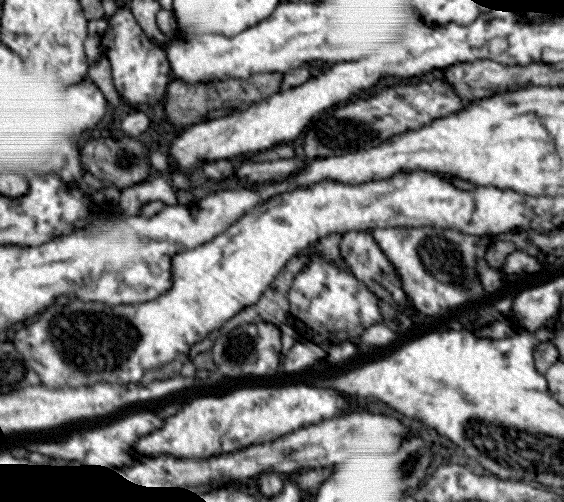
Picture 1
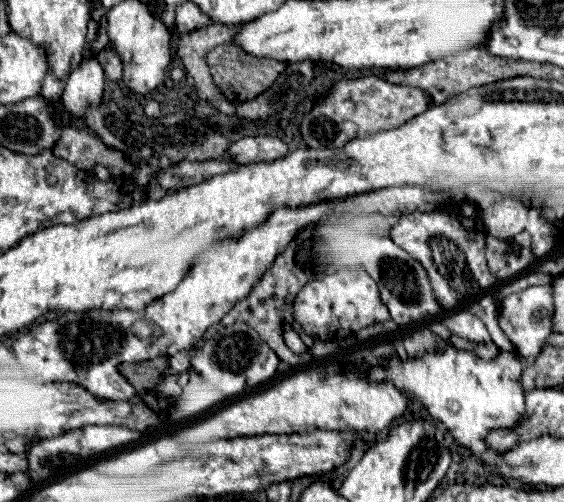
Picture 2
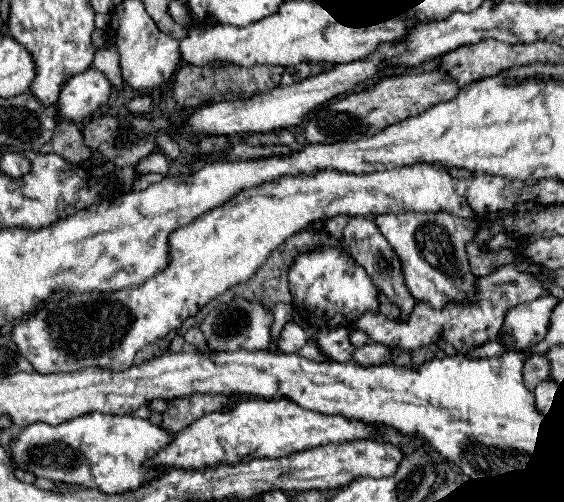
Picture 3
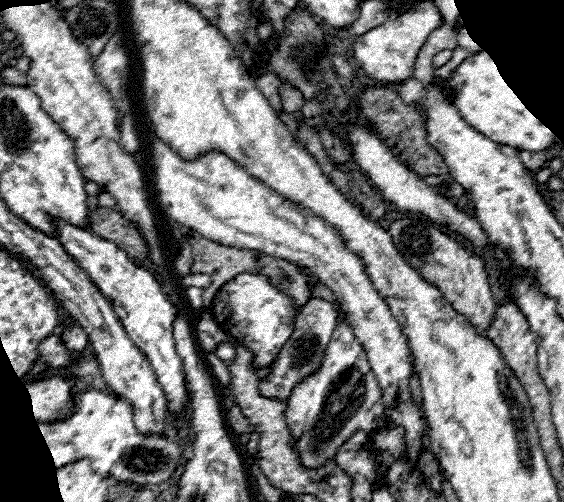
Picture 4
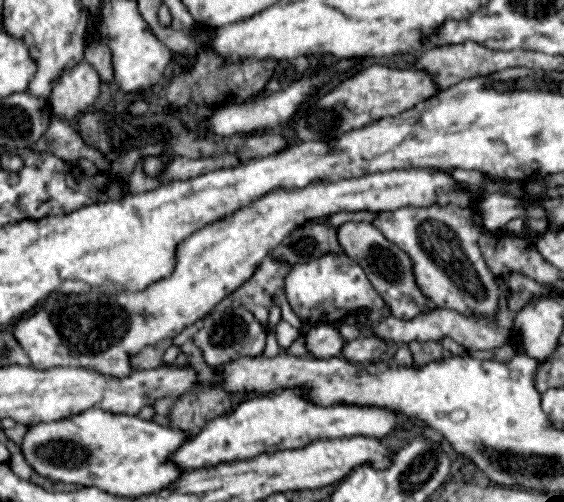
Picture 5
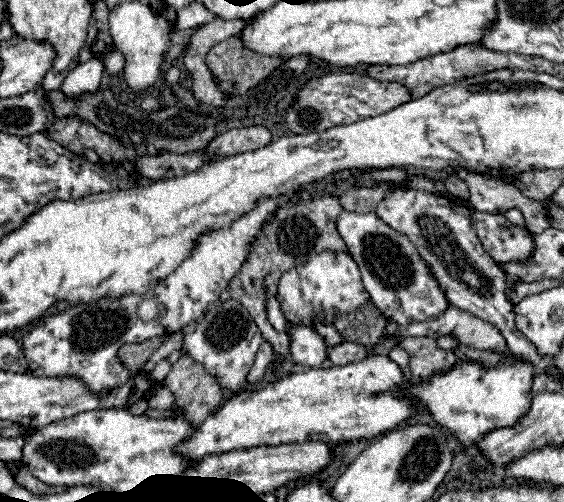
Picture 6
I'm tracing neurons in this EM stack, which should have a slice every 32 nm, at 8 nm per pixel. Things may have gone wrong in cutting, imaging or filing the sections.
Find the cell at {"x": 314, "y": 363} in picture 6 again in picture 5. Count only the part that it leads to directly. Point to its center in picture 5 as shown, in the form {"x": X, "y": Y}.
{"x": 322, "y": 341}

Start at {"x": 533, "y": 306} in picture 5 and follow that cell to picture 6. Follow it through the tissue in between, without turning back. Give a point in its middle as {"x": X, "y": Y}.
{"x": 547, "y": 318}

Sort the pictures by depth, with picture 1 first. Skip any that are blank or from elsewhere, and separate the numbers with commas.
1, 3, 4, 5, 2, 6

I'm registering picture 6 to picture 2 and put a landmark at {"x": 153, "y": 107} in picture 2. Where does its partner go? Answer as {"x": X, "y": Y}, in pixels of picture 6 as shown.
{"x": 148, "y": 102}

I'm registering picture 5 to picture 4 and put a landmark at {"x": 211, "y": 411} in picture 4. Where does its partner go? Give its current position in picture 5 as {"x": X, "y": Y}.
{"x": 402, "y": 399}

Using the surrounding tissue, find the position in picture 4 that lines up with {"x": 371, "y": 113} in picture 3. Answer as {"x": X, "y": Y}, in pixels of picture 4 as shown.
{"x": 440, "y": 268}

